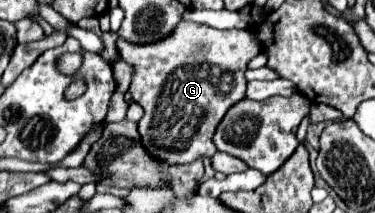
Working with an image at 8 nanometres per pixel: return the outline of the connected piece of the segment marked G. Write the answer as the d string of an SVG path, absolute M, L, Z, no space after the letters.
M180 22L172 34L158 42L132 44L118 38L116 48L122 60L136 66L128 92L132 100L144 108L144 118L138 122L138 130L144 146L148 146L148 152L172 164L194 162L198 156L210 158L216 152L212 138L218 124L222 122L224 114L244 98L246 64L260 52L260 44L252 38L252 30L216 30L198 22Z

